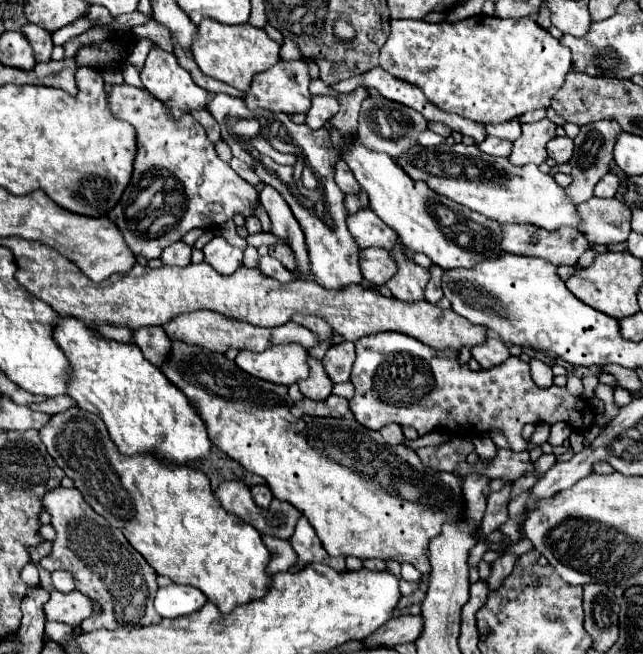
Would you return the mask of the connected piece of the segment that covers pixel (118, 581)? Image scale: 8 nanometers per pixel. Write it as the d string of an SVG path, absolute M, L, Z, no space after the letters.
M55 487L45 493L43 509L51 515L51 527L55 529L55 541L51 555L43 557L39 563L47 571L69 571L75 579L77 591L99 601L103 605L101 615L91 615L81 623L83 633L95 629L141 629L161 621L159 613L153 609L153 599L157 593L157 573L149 563L137 553L121 531L113 529L105 517L97 515L81 493L65 487Z

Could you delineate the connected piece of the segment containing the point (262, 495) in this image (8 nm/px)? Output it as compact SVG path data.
M255 485L255 487L251 487L251 495L253 495L253 501L255 501L259 507L267 509L267 507L271 505L273 493L271 493L271 489L269 489L267 485Z

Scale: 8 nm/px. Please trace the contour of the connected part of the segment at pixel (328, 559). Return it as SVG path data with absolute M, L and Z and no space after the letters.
M301 517L297 521L297 527L295 527L295 533L289 537L295 553L297 553L297 563L291 571L301 571L305 565L309 563L327 563L331 565L333 569L337 571L345 571L345 557L331 557L319 537L315 535L315 529L309 525L309 521L305 517Z

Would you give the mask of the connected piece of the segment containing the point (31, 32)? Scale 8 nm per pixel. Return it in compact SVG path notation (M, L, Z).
M27 23L23 29L25 37L29 39L29 43L33 45L33 51L35 51L35 59L39 63L45 63L51 59L51 51L53 51L53 41L51 41L51 33L37 27L37 25L31 25Z

